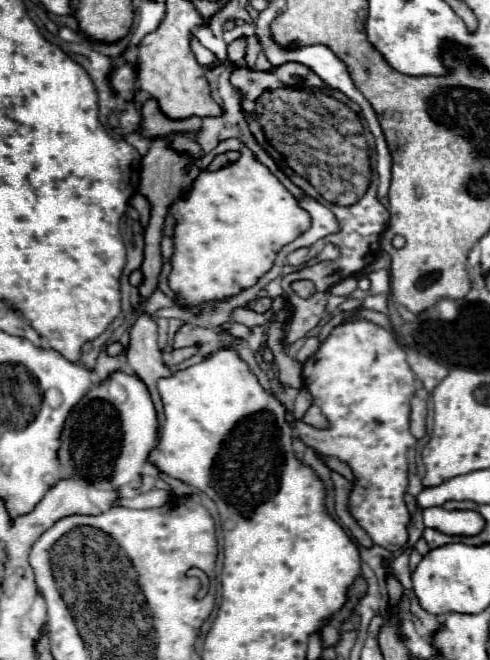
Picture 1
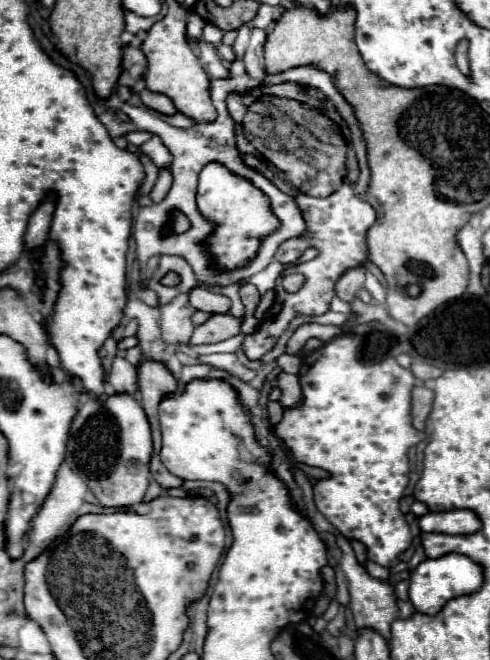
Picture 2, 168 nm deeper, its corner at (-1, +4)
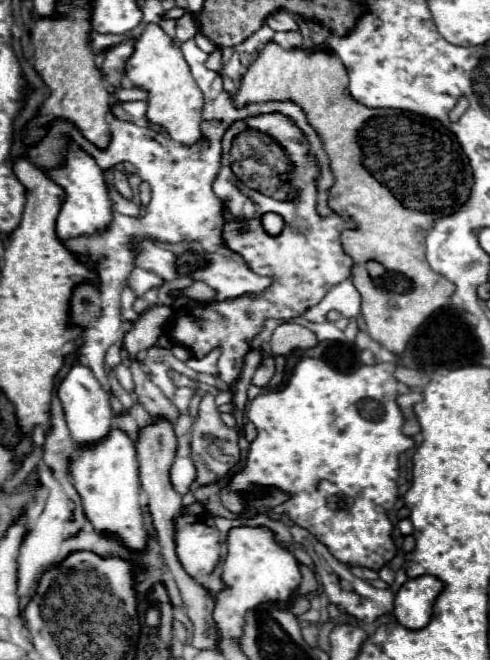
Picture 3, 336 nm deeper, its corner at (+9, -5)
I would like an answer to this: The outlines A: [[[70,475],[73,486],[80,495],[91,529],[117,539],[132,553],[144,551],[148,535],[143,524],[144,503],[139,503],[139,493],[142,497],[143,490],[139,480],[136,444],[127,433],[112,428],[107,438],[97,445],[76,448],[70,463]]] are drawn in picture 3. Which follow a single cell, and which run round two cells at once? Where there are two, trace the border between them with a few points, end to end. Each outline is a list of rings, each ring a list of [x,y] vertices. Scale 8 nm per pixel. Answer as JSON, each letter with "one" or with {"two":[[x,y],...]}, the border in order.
{"A":"one"}

